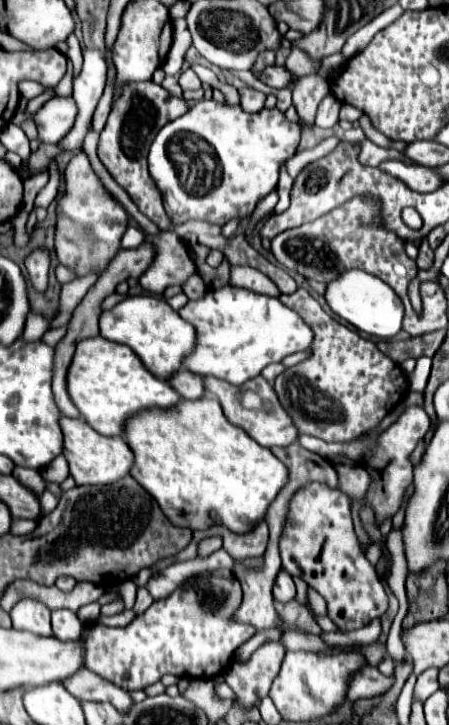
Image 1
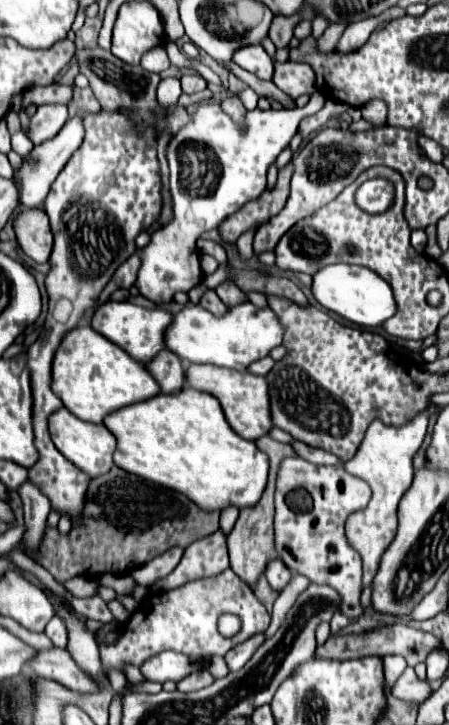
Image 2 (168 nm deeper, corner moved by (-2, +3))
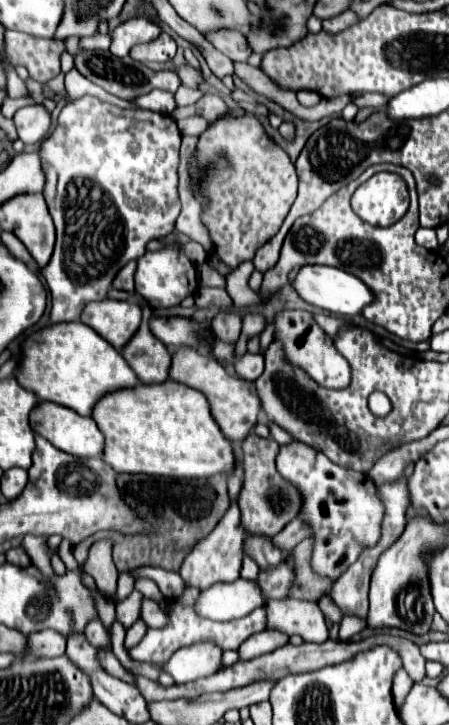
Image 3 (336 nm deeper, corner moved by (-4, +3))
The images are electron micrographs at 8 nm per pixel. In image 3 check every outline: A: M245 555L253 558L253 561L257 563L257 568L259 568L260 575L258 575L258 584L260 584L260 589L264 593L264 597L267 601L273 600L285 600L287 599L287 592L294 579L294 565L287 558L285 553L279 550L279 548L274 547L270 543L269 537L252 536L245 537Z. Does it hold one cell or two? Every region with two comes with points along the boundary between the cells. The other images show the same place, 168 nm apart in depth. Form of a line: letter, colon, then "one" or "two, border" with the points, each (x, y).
A: two, border (286, 556), (274, 568), (261, 571)

